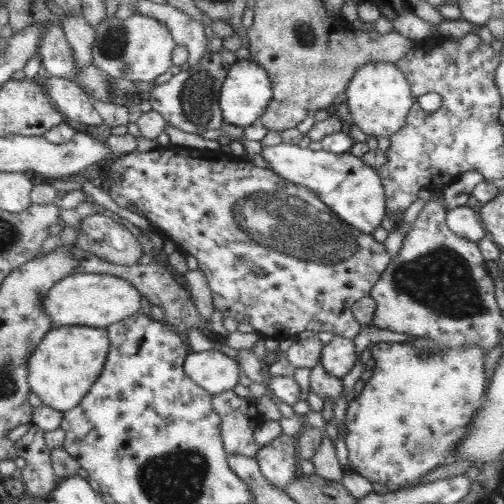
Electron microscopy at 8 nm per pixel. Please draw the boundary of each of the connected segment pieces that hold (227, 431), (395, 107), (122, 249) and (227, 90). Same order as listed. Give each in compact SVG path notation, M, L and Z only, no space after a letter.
M229 390L211 395L211 403L221 420L219 434L225 452L254 459L259 447L253 435L259 425L264 423L255 402Z
M370 62L357 68L348 84L346 97L354 126L370 138L388 138L401 130L416 103L403 71L392 62Z
M90 214L80 222L80 229L75 246L108 262L133 265L144 254L137 239L110 216Z
M250 58L236 59L236 62L230 66L226 80L222 84L219 108L223 112L226 123L245 127L258 122L272 98L272 84L266 70Z

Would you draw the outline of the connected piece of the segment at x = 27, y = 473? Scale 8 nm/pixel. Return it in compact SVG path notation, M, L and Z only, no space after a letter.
M31 424L30 430L15 442L15 456L26 461L26 467L17 476L25 486L25 495L50 499L58 478L51 464L51 452L45 444L45 432Z

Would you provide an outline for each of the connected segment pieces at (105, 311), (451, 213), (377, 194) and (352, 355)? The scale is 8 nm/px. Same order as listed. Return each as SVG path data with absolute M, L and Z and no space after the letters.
M74 272L59 280L44 295L42 304L53 327L82 325L105 329L108 325L124 320L140 310L141 294L120 276Z
M467 205L448 210L446 222L449 230L461 238L476 244L483 239L493 241L492 236L483 227L483 222L478 220L476 212Z
M280 143L262 146L262 158L283 179L312 189L332 212L359 232L372 235L387 216L386 198L380 176L374 168L370 168L360 157L350 152L334 154L326 150L311 150L305 143Z
M335 336L329 344L323 345L319 362L328 374L342 378L354 368L356 360L358 352L353 339Z

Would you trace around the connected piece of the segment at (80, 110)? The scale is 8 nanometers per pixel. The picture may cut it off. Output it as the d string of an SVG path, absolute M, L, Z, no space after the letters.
M52 76L42 86L51 97L55 108L70 120L96 128L105 123L102 115L94 109L93 100L74 81Z

